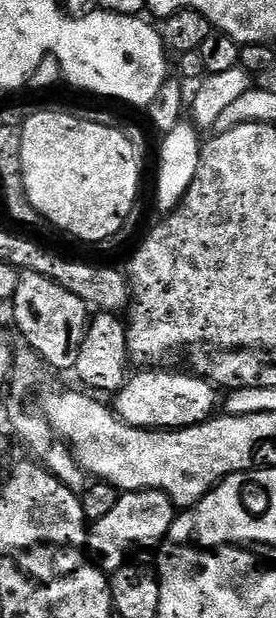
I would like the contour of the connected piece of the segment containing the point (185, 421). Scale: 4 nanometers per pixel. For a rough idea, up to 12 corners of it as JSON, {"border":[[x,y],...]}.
{"border":[[135,371],[113,393],[128,426],[191,428],[219,389],[183,372]]}

